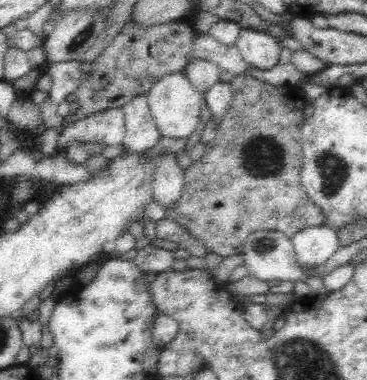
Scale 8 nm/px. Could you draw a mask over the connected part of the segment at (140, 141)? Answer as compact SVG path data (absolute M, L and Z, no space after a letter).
M146 92L132 98L121 110L126 128L123 145L127 151L145 153L158 144L160 132L150 113Z

